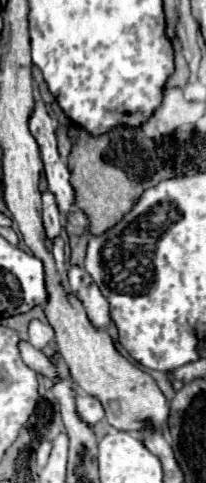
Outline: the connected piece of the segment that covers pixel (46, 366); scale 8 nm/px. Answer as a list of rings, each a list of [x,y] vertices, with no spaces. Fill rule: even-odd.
[[[22,339],[18,341],[18,351],[20,351],[22,361],[24,361],[28,367],[32,367],[36,373],[40,373],[40,375],[52,379],[54,383],[58,381],[58,375],[56,375],[54,363],[52,363],[52,361],[50,361],[42,351],[34,349],[28,341],[22,341]]]

